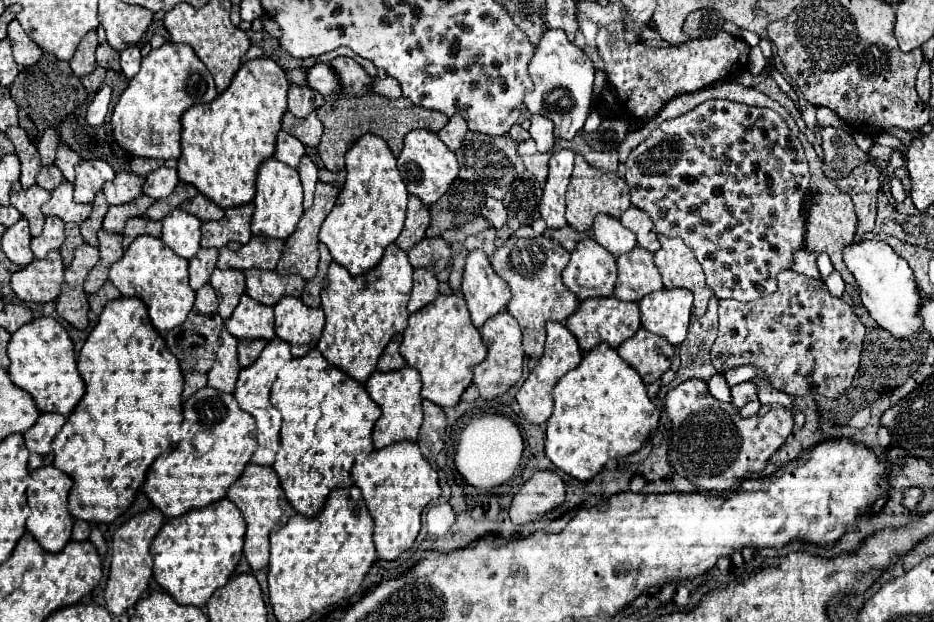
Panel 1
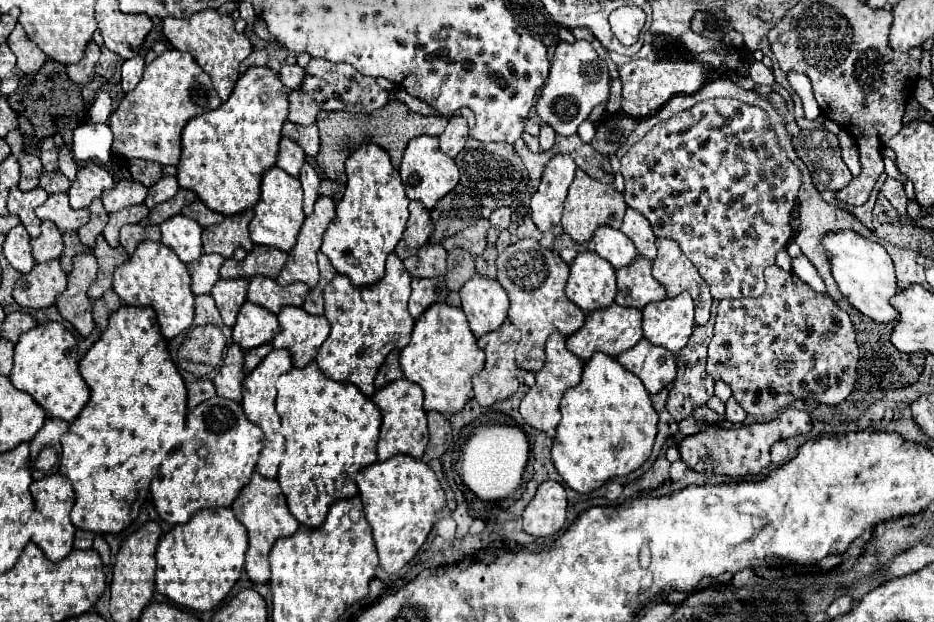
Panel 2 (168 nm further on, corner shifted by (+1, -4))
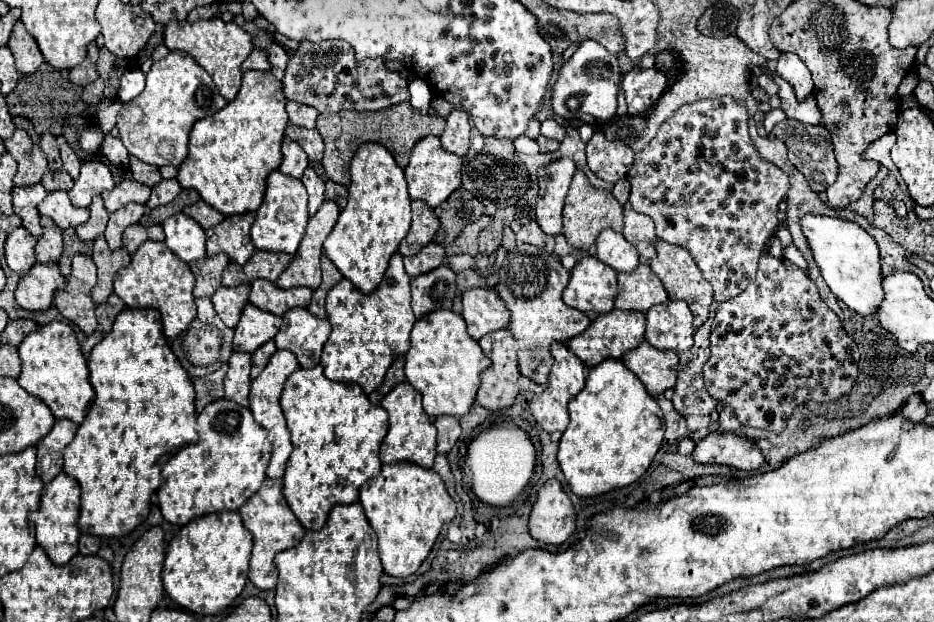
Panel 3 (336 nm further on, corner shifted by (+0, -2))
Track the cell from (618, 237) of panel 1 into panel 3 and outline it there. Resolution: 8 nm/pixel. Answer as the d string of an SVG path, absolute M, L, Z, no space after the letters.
M604 229L596 239L596 249L596 257L618 273L630 273L638 267L638 251L624 239L622 233Z

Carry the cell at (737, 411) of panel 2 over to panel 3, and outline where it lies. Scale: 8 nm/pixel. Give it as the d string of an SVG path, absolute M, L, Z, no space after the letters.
M722 409L720 411L720 419L718 419L718 427L720 431L738 431L740 425L738 425L738 419L734 417L734 413L730 413L730 409Z

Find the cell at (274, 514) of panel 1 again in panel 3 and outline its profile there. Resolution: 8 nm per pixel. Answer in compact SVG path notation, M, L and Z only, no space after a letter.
M266 479L260 487L260 491L250 497L250 501L246 501L246 505L242 505L242 509L238 511L242 515L244 527L252 533L254 537L254 549L252 549L252 559L250 559L250 581L258 587L258 589L274 589L276 581L278 581L278 571L274 565L274 555L286 549L296 547L306 529L300 525L300 521L294 517L292 509L288 507L284 495L282 495L282 479Z

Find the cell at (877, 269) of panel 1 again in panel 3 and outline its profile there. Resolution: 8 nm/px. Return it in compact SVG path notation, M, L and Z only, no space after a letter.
M804 215L800 219L802 233L808 241L812 257L830 287L830 291L844 301L852 311L860 315L872 315L882 301L882 271L876 241L854 221L824 217L824 215Z

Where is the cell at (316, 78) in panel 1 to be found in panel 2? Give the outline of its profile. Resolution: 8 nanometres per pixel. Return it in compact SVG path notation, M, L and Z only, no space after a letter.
M285 63L281 67L281 71L279 71L279 77L281 77L281 81L283 81L283 85L287 89L299 89L301 83L303 83L303 79L305 79L305 69L299 67L299 65Z

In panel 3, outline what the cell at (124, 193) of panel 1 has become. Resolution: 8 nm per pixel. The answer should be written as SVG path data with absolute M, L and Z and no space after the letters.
M122 181L112 191L102 193L104 207L112 213L126 203L146 203L150 199L150 187L138 183L138 181Z

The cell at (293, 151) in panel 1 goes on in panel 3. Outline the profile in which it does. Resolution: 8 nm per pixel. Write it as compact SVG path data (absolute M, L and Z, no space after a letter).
M284 137L284 141L282 141L282 155L284 155L284 159L282 159L280 171L284 175L300 179L304 169L308 167L308 155L290 137Z

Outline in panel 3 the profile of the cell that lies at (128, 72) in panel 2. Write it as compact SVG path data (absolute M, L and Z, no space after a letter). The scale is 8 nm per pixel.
M134 67L134 69L130 69L130 73L126 73L122 77L120 91L118 91L118 99L122 103L128 103L134 97L138 97L142 91L144 91L144 73L138 67Z

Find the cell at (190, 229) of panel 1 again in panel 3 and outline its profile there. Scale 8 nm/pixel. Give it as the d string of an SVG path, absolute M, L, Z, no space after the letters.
M176 213L168 217L162 227L166 233L166 245L180 261L192 263L206 255L206 235L194 219L186 217L184 213Z

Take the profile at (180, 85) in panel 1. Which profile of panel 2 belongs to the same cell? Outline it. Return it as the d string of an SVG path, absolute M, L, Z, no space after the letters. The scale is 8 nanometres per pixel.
M167 49L163 55L155 57L155 61L145 67L145 73L139 85L123 97L117 111L111 115L109 127L115 137L113 149L127 159L145 159L145 161L155 161L161 165L177 165L179 155L181 155L181 131L185 123L191 117L217 109L219 105L221 105L221 99L211 85L211 77L197 65L193 55L181 53L177 49Z

